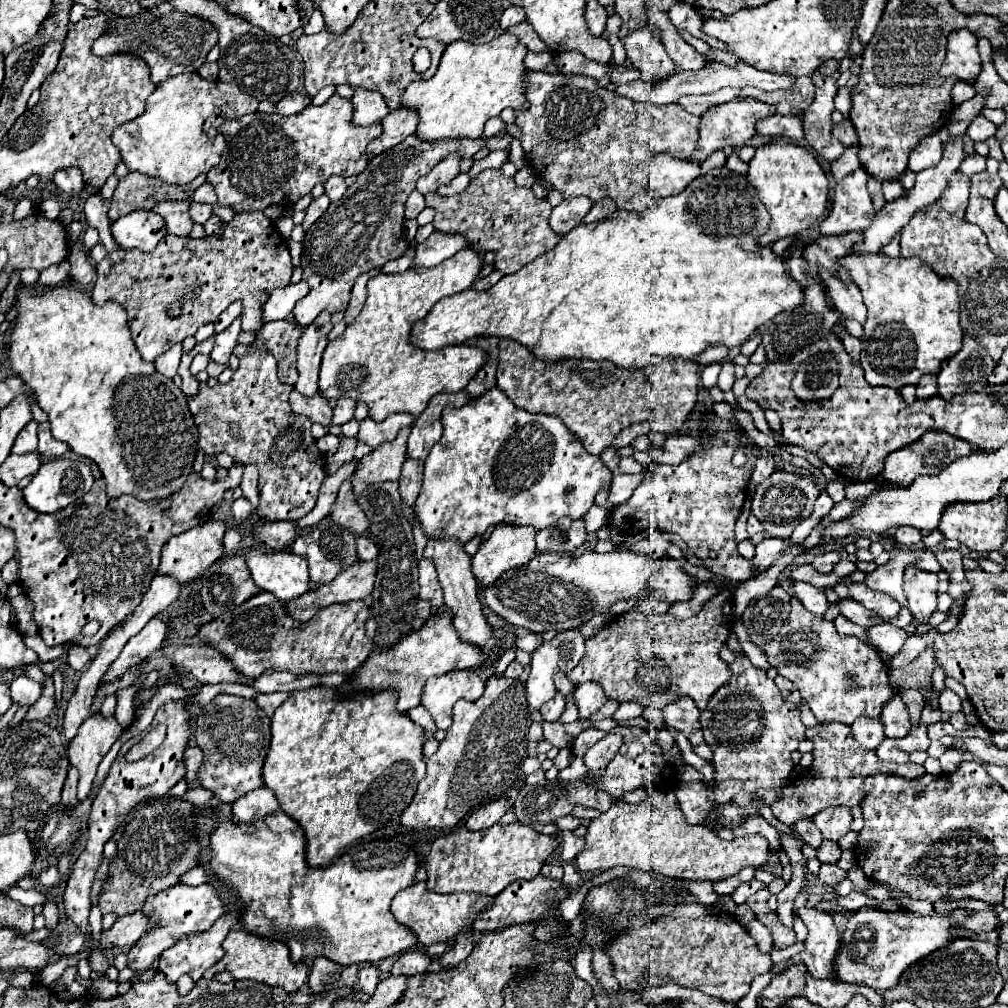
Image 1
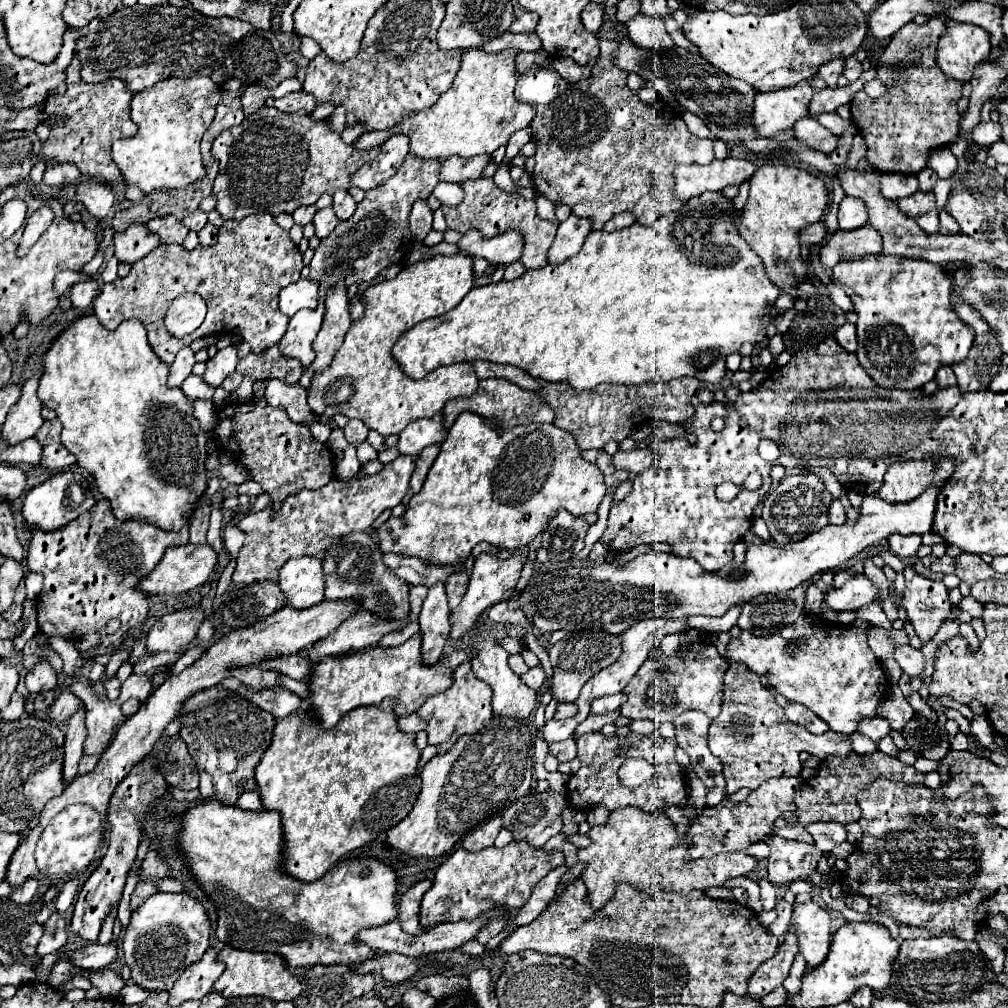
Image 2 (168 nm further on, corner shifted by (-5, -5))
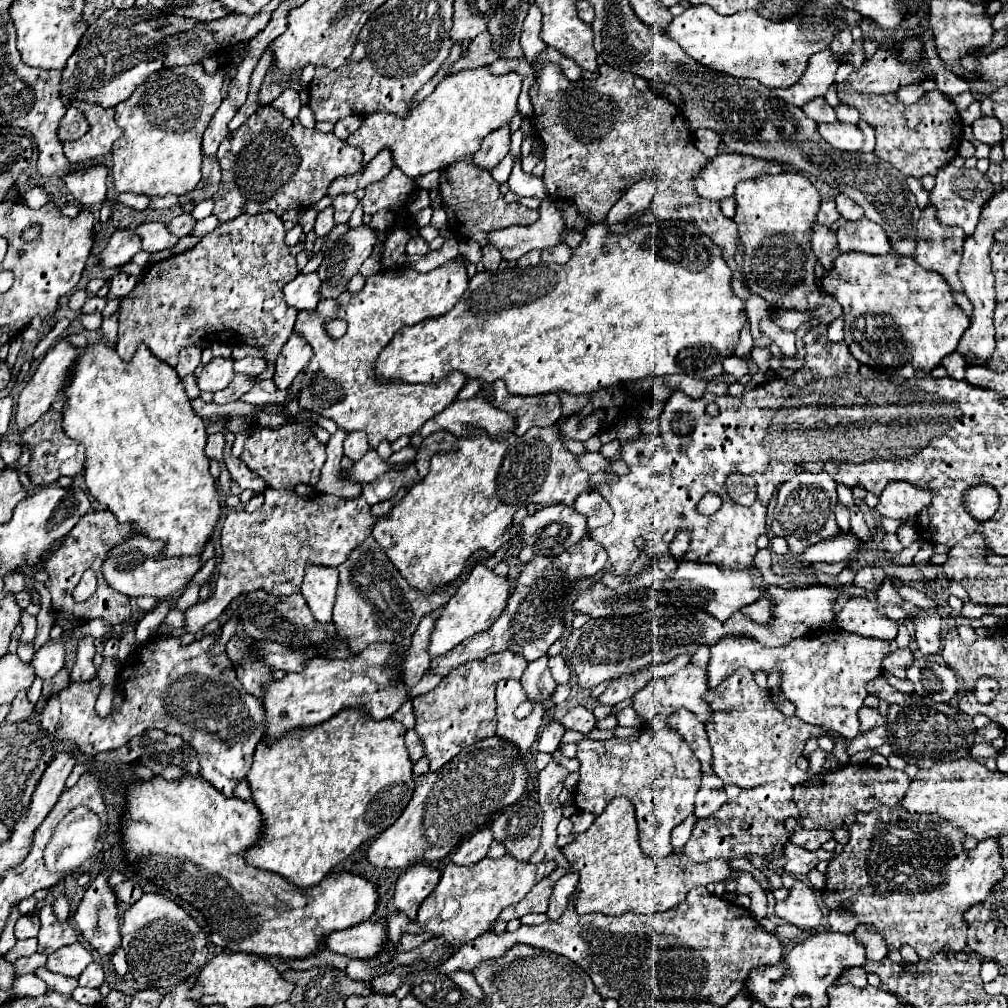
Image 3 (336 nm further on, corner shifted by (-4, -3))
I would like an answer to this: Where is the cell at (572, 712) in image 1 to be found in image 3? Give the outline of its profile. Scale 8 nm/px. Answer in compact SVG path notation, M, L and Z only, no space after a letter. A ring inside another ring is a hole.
M551 721L549 725L545 725L541 729L541 735L539 735L539 741L537 741L537 751L555 753L559 749L563 733L565 733L565 727L557 721Z

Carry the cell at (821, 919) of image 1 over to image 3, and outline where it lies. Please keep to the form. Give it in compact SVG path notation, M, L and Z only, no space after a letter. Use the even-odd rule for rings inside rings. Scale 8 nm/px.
M799 879L789 889L787 899L775 903L775 915L807 933L817 929L823 917L813 889Z

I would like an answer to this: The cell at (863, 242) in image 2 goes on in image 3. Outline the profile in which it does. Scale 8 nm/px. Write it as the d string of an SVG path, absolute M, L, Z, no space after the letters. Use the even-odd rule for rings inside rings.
M867 217L859 221L845 221L837 229L837 237L839 237L841 253L849 253L849 251L875 253L875 255L891 253L891 241L887 233Z

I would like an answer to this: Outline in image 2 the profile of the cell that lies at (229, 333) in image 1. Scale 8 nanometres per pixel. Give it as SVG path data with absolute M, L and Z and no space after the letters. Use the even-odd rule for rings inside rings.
M230 345L230 347L224 347L220 349L212 359L206 361L206 371L204 371L204 381L208 385L222 385L224 377L228 377L234 369L236 369L236 363L238 363L238 355L236 355L236 347Z

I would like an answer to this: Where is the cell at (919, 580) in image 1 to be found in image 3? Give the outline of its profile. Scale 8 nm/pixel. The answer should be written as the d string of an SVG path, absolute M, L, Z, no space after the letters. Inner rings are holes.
M921 611L919 617L913 619L915 623L915 641L917 649L923 655L933 655L941 651L941 615Z

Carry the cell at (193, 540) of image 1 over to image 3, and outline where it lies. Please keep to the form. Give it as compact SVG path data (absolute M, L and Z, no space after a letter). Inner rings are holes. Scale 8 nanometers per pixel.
M135 535L127 537L125 541L117 543L105 563L103 563L103 577L109 587L115 591L127 595L127 597L143 597L143 595L153 595L157 599L173 597L177 595L187 583L193 579L193 575L199 571L199 557L165 557L165 559L155 559L157 551L163 549L163 541L151 541L149 537Z

